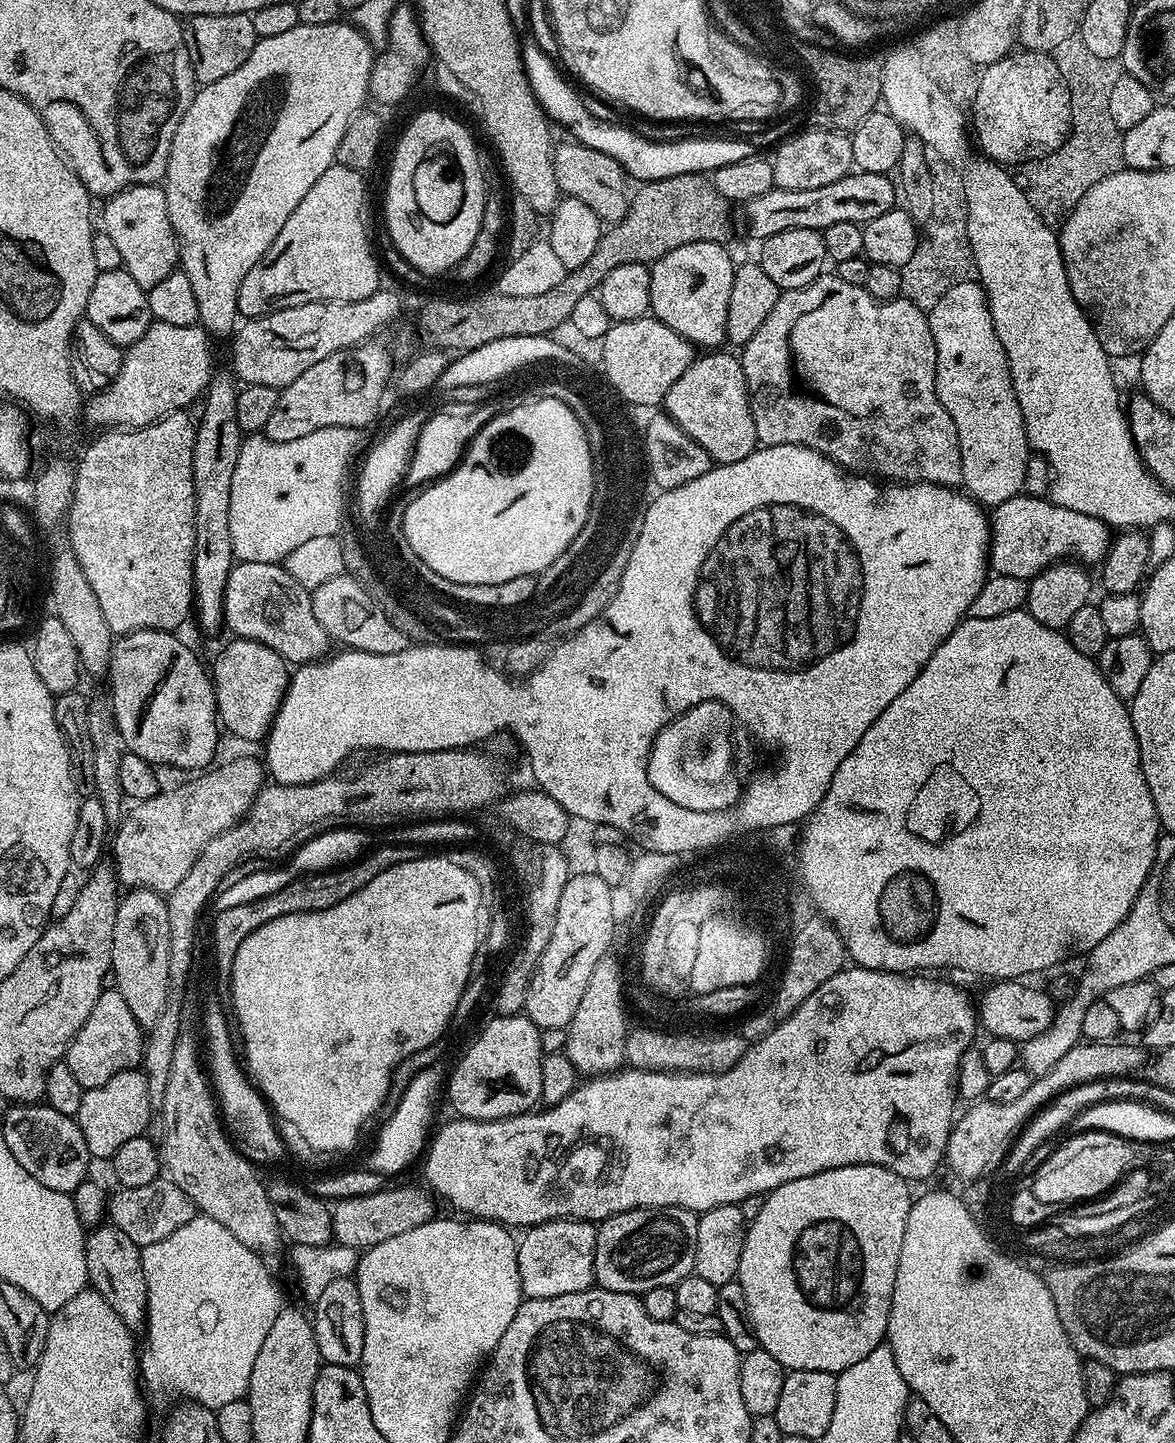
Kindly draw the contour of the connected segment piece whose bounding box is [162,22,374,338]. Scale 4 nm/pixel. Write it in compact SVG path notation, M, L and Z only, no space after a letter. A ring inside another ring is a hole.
M337 22L335 24L327 24L326 26L306 26L300 23L298 26L294 26L294 30L285 30L282 34L277 34L275 38L257 39L254 50L250 50L250 58L246 58L246 62L242 62L242 66L238 66L238 70L234 70L234 74L226 74L226 78L218 78L218 82L203 85L190 102L186 114L182 114L182 122L178 122L178 130L174 130L174 142L170 146L168 171L164 174L162 187L166 194L166 202L170 210L170 222L172 223L174 234L176 235L176 243L180 246L180 259L178 264L186 278L190 280L190 287L194 290L194 298L197 299L197 321L199 327L206 329L213 337L231 337L233 335L234 329L238 324L238 289L242 287L242 278L246 278L246 274L250 274L250 270L254 270L254 266L266 254L266 250L270 250L274 238L278 238L282 226L286 226L286 218L290 218L290 214L294 214L294 210L298 210L298 202L302 202L302 198L306 198L306 193L309 192L310 186L314 186L314 182L318 182L318 178L322 178L322 174L326 174L326 170L336 163L338 142L342 142L342 134L346 134L346 126L350 126L350 122L353 118L355 118L365 107L364 99L366 101L369 99L370 93L368 90L368 83L370 82L373 63L374 49L372 43L363 35L355 24L351 22Z

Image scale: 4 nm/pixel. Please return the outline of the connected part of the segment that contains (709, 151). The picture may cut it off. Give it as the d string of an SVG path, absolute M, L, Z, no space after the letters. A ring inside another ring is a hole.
M535 42L525 43L522 55L524 69L536 95L536 101L544 108L549 121L556 123L557 120L560 124L572 124L571 139L575 143L608 154L624 167L625 173L630 168L636 168L636 172L640 172L637 181L674 178L674 174L687 172L711 174L730 162L738 162L738 158L753 155L754 148L744 140L647 140L646 137L639 136L628 128L607 124L606 121L592 116L591 110L580 101L579 94L564 81L565 73L558 67L557 61L551 55L544 53Z

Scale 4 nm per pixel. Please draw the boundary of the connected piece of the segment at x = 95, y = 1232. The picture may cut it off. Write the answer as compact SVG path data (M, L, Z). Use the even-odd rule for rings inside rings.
M110 1222L101 1223L87 1233L82 1244L82 1268L91 1291L102 1294L106 1302L114 1309L114 1314L122 1318L122 1322L134 1334L139 1333L148 1323L148 1287L144 1273L142 1250L134 1242L130 1242L127 1234L122 1234Z

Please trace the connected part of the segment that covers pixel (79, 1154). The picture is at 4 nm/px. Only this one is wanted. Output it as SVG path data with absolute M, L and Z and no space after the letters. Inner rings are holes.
M37 1102L9 1107L8 1113L2 1117L2 1124L4 1124L2 1134L6 1138L6 1146L10 1146L10 1154L14 1154L14 1158L18 1158L22 1170L26 1170L26 1174L38 1178L38 1182L42 1182L42 1186L50 1186L50 1190L71 1194L80 1183L89 1179L90 1157L86 1138L82 1138L82 1130L73 1117L58 1114L58 1110L48 1107L47 1103Z

